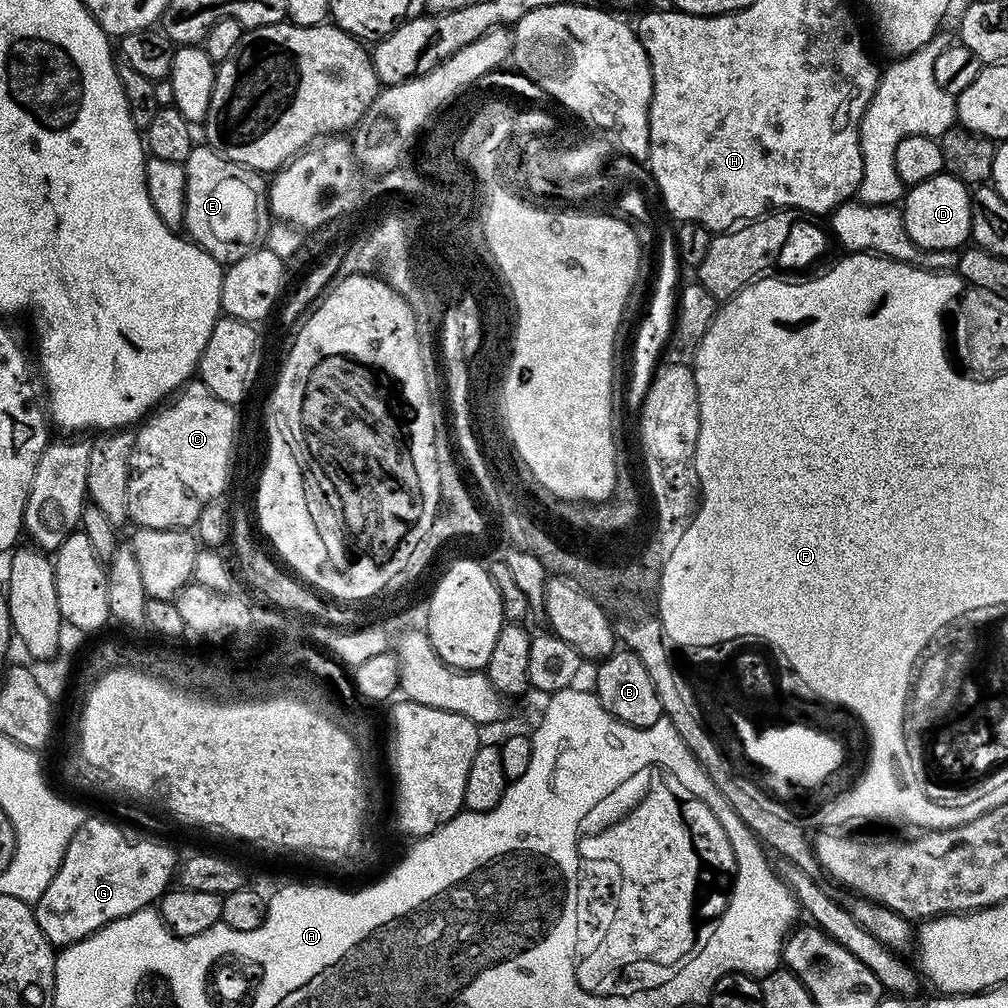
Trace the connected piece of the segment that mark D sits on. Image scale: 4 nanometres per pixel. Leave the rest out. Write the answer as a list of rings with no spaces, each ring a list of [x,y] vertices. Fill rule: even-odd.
[[[941,174],[926,178],[926,182],[911,185],[902,201],[904,225],[919,248],[930,250],[960,250],[969,243],[972,234],[972,198],[969,185],[958,178]]]

